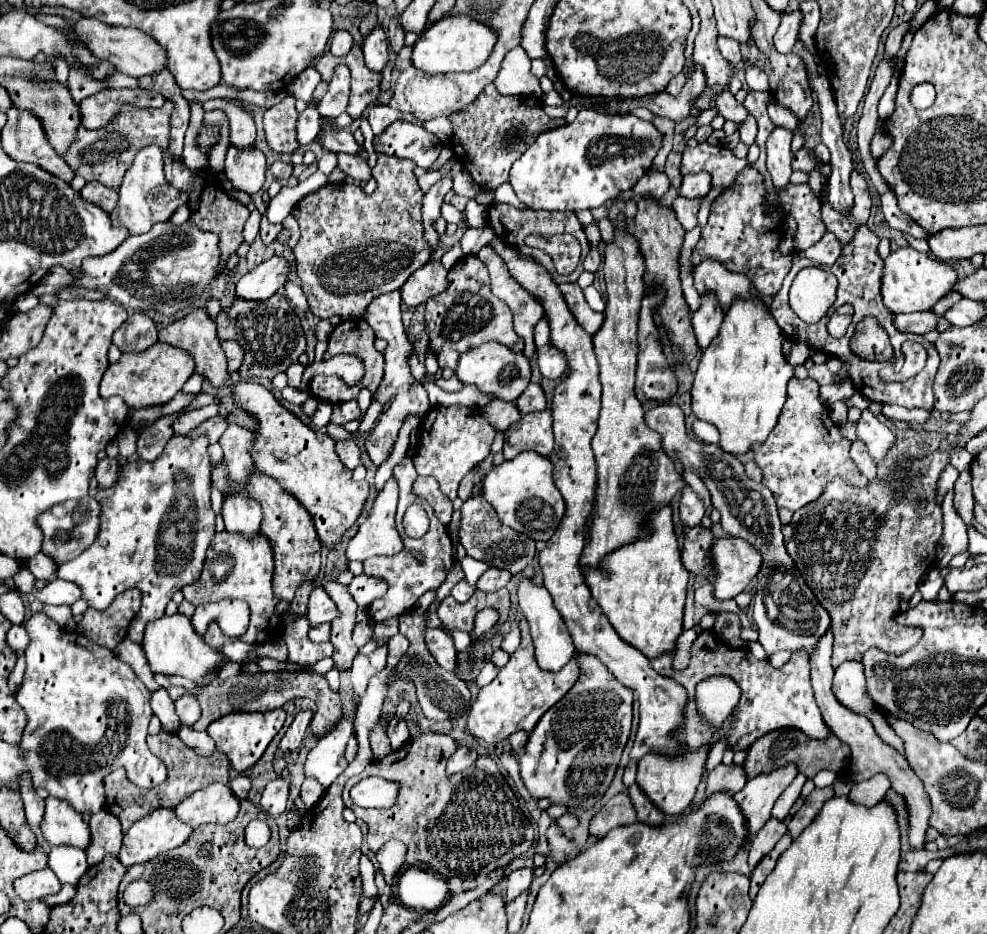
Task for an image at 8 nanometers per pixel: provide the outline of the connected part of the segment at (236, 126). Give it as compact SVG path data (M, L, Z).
M222 98L204 102L204 110L212 110L212 108L220 108L220 110L224 110L228 114L232 146L238 146L238 148L254 146L256 126L254 126L254 120L252 120L252 116L248 112L242 112L240 106L232 104L230 100L222 100Z

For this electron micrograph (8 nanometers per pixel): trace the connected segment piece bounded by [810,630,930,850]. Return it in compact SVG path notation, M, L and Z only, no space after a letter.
M828 630L818 640L818 646L814 646L814 654L810 656L810 676L812 676L812 688L814 688L816 704L820 706L824 722L828 724L832 734L838 736L842 742L846 742L852 750L852 756L850 756L852 780L862 782L862 780L872 778L878 772L884 772L890 776L892 788L906 798L906 804L910 810L910 844L916 850L922 850L926 844L926 830L930 828L930 798L926 798L926 790L922 790L922 782L918 782L918 776L914 774L914 770L910 770L910 764L906 762L906 758L902 754L898 754L892 746L882 742L882 738L878 738L874 726L868 722L866 716L854 714L852 710L846 710L846 706L842 706L836 700L836 696L832 694L832 676L834 676L834 668L830 664L832 642L834 642L834 636Z

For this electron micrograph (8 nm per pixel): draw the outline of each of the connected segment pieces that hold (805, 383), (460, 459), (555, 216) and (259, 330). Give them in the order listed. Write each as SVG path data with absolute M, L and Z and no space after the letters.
M792 378L788 382L788 398L786 398L782 414L778 418L778 424L774 426L774 430L770 432L766 442L752 446L752 452L754 452L754 462L762 470L762 484L772 490L778 508L788 508L794 512L794 510L818 500L822 496L824 486L828 482L832 482L836 476L844 478L846 482L850 482L852 486L858 486L858 488L864 488L868 484L868 480L860 474L860 470L854 466L854 462L848 454L850 446L852 446L852 442L840 434L838 424L832 422L828 408L820 398L820 384L814 378L804 378L804 380Z
M434 406L424 418L420 426L420 444L416 450L414 466L420 476L434 476L440 484L440 490L448 494L448 498L456 498L458 486L462 478L490 454L492 440L496 430L482 418L476 406Z
M524 208L522 210L522 236L516 238L516 242L524 242L524 238L528 234L540 234L540 232L546 232L546 234L564 234L564 232L574 234L580 240L584 254L590 250L590 244L584 236L584 228L572 211L550 212Z
M274 294L266 302L246 302L244 298L234 298L232 306L220 310L216 316L216 326L220 340L234 340L242 346L244 362L238 374L244 380L274 378L278 372L284 372L290 364L294 364L306 350L300 320L282 294Z

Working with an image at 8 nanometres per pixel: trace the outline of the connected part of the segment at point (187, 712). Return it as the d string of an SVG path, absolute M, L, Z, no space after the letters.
M184 694L176 700L176 714L182 724L192 726L200 718L200 704L194 698L194 694Z

